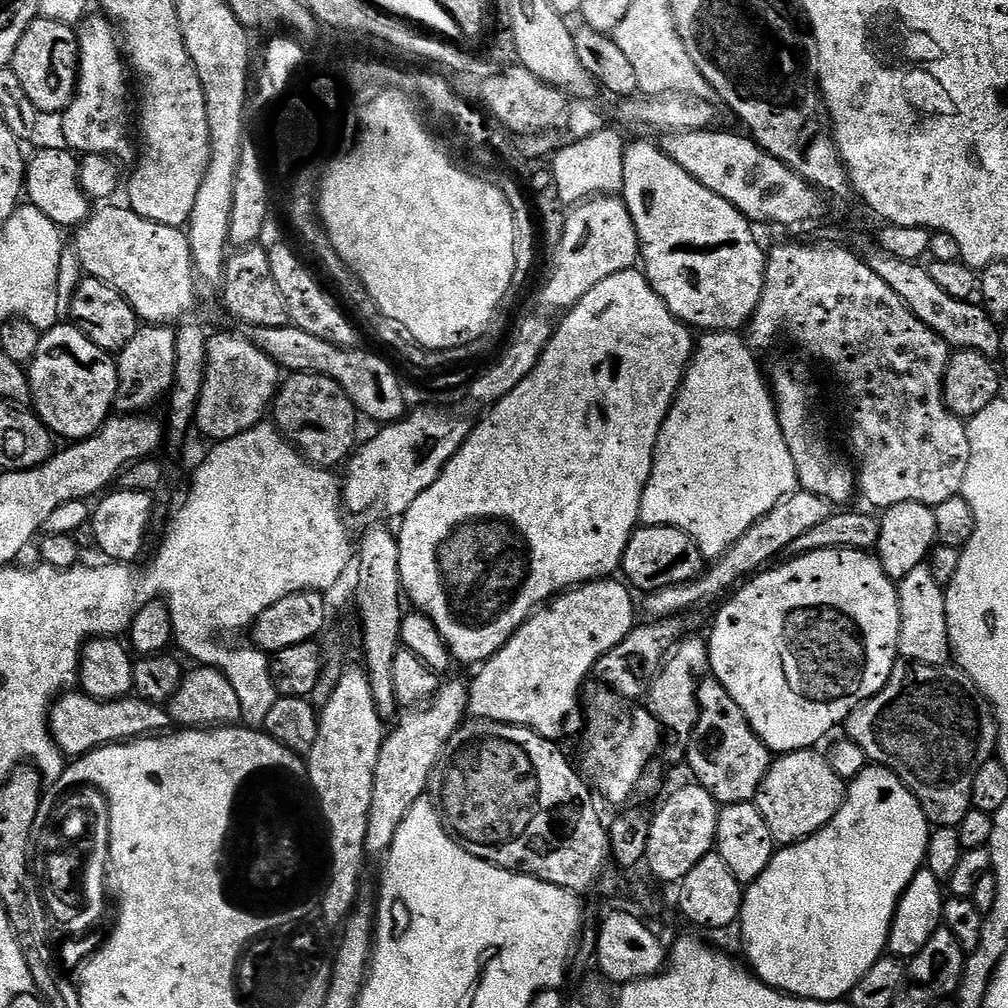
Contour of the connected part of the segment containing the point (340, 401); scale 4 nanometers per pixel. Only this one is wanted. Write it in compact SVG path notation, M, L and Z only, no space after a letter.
M298 372L289 375L281 383L274 397L270 412L271 415L276 415L274 423L280 429L281 437L287 440L289 444L295 446L304 459L315 464L318 468L332 470L337 467L335 464L341 463L340 465L343 465L357 447L356 420L358 421L358 413L356 408L350 402L346 390L342 390L342 386L338 386L338 382L334 382L322 374Z

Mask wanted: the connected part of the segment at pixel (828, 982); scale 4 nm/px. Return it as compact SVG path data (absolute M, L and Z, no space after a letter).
M879 766L863 768L847 785L846 799L842 802L838 814L834 814L832 821L826 826L822 826L822 830L818 830L813 836L807 836L805 840L800 840L796 844L781 847L773 855L766 870L762 870L758 879L744 888L744 901L740 907L738 929L740 928L740 936L744 939L744 952L748 955L749 960L747 963L754 975L776 991L798 996L801 1000L843 1001L843 996L845 999L851 993L858 978L862 978L862 974L866 974L866 970L870 970L870 966L874 966L874 962L878 962L881 956L885 955L888 946L888 932L892 929L892 919L896 913L900 896L914 878L914 874L919 872L925 863L928 855L929 835L930 825L918 798L914 798L914 794L900 781L898 774Z

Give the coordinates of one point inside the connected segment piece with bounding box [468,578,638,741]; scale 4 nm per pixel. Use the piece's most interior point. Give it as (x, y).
(533, 682)

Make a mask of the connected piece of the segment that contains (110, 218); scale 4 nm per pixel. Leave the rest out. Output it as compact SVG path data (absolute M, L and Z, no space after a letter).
M112 206L97 207L100 209L97 212L95 209L88 219L75 229L74 251L81 269L91 279L101 280L114 286L114 290L118 290L118 294L122 294L126 298L126 302L130 302L130 306L141 321L147 322L149 325L162 324L165 326L172 326L183 321L187 317L184 315L196 308L196 284L198 285L187 231L162 226L158 222L150 222L127 206L108 207Z

